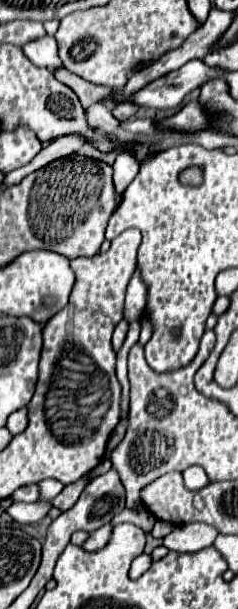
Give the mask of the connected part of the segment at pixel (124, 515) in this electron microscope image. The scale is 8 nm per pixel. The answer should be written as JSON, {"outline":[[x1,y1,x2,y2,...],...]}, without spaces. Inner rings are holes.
{"outline":[[125,508,121,513,112,518,111,524,116,526,124,522,133,523,141,527,146,533,150,533,154,526,154,516,145,510,138,513]]}

